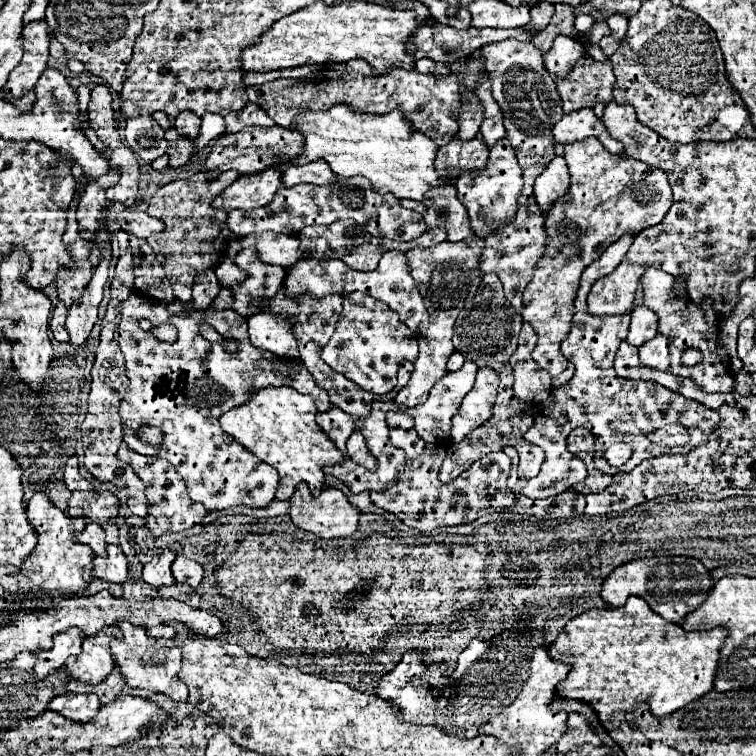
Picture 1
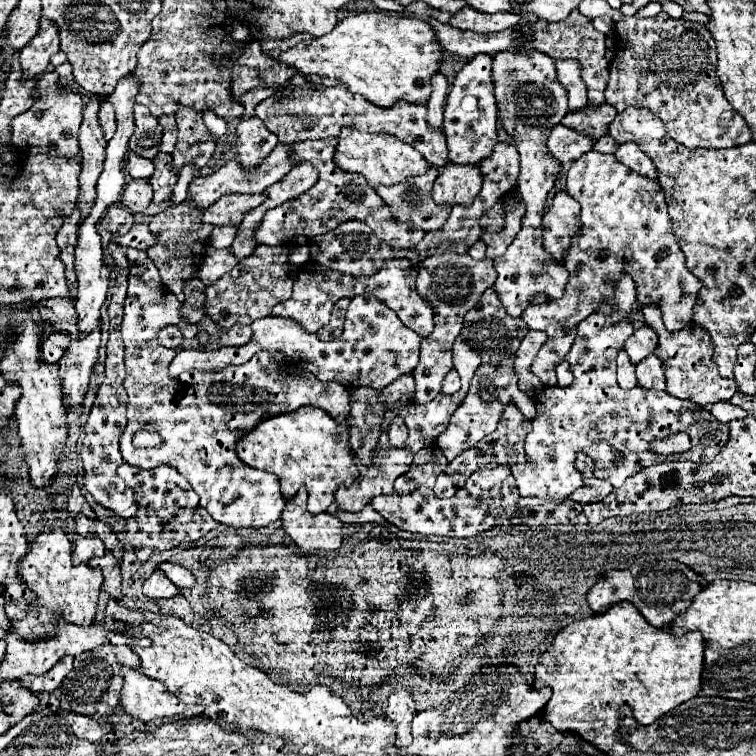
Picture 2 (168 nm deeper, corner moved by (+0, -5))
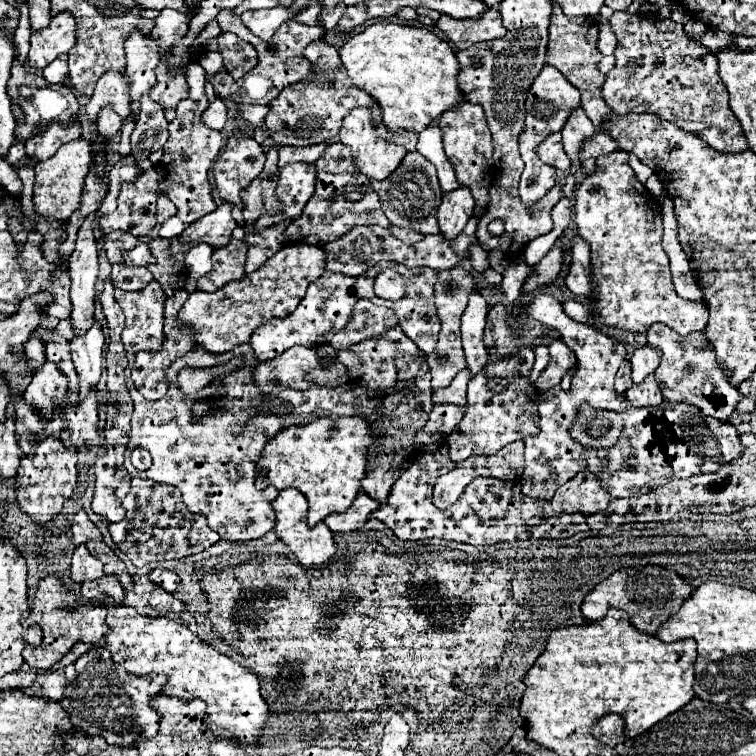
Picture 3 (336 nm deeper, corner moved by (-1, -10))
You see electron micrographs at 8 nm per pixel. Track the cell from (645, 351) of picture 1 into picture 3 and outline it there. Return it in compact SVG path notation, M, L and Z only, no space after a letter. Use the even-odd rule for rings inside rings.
M654 374L646 376L642 384L634 384L630 390L626 390L624 396L632 402L632 406L658 406L664 400L654 380Z

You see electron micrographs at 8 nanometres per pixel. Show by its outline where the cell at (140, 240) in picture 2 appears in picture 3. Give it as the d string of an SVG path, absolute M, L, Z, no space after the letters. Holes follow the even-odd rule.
M140 242L140 244L134 246L132 250L122 252L122 258L124 258L124 262L126 262L128 266L148 266L148 264L152 264L152 262L156 260L146 242Z

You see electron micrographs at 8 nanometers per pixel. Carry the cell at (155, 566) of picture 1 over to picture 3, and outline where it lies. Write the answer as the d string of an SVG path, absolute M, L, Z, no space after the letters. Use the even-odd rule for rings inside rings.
M154 588L154 592L150 594L150 606L160 608L160 610L172 610L172 612L180 612L184 610L184 602L178 600L174 594L166 592L164 588Z

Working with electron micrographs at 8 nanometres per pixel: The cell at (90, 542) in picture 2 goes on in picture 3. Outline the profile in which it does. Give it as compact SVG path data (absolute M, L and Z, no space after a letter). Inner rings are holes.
M78 546L72 554L70 578L74 582L86 582L86 580L94 580L98 576L104 576L102 562L98 560L98 556L90 554L86 546Z

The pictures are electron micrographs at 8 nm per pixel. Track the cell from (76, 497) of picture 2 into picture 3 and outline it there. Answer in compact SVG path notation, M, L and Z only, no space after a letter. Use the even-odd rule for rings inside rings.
M80 510L80 514L74 514L74 524L72 524L72 532L74 532L74 544L80 546L90 538L100 540L100 532L96 526L92 526L92 522L88 520L88 516L84 514L84 510Z

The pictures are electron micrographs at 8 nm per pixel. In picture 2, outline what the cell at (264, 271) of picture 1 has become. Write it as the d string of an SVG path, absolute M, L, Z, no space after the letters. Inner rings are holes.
M259 245L251 257L239 261L239 265L225 273L219 281L205 287L205 315L211 317L223 331L229 331L235 323L251 325L255 319L269 317L271 309L289 299L299 267L289 267L288 246Z

